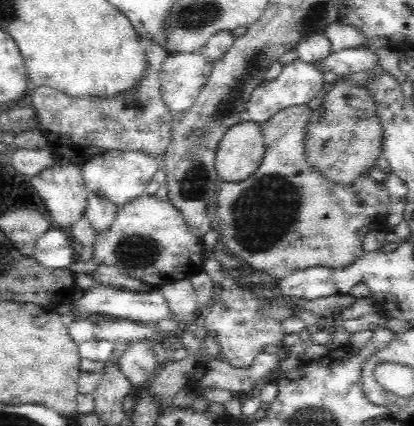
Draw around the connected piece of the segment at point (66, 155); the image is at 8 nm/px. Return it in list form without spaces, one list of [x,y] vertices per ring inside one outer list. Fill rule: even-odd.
[[[143,38],[149,60],[149,73],[144,76],[138,89],[118,99],[72,99],[61,91],[42,86],[30,91],[29,101],[38,116],[39,129],[43,132],[47,146],[55,154],[56,160],[79,165],[93,157],[129,151],[143,151],[155,161],[161,162],[170,143],[172,112],[164,103],[160,91],[159,73],[162,63],[169,55],[165,45]]]

